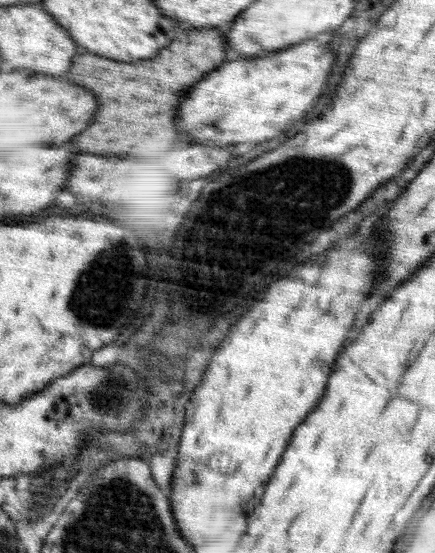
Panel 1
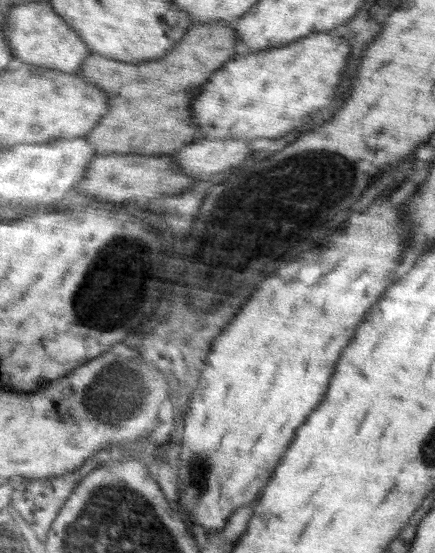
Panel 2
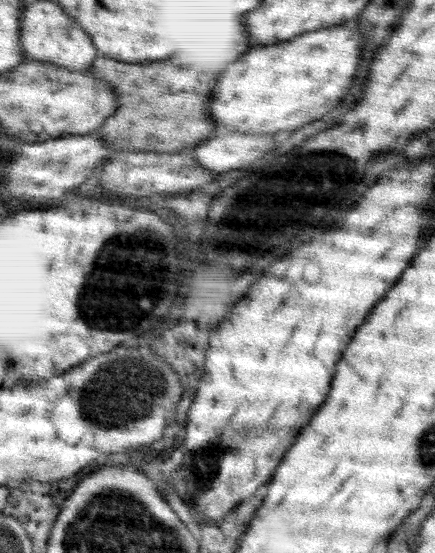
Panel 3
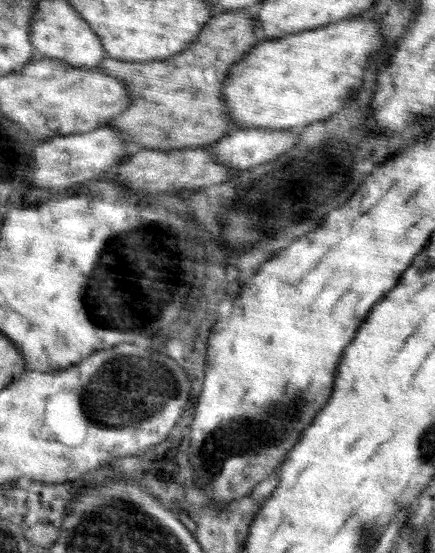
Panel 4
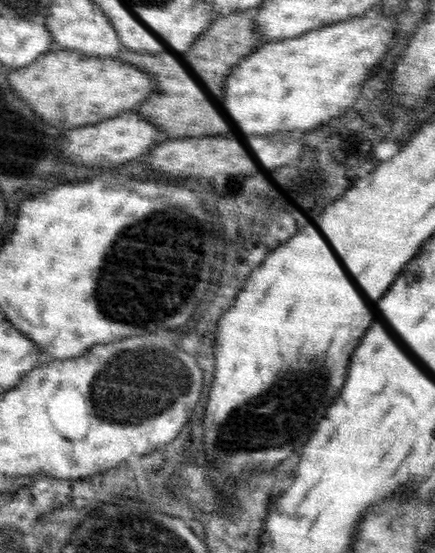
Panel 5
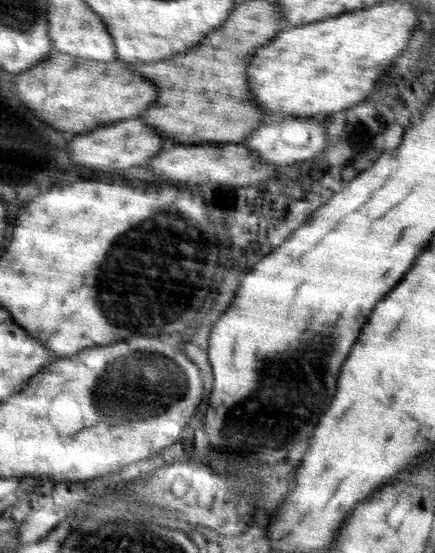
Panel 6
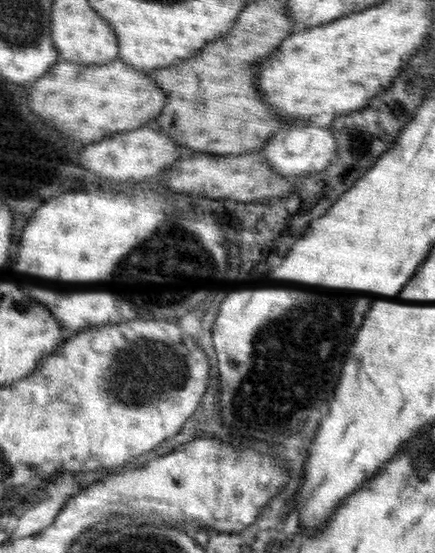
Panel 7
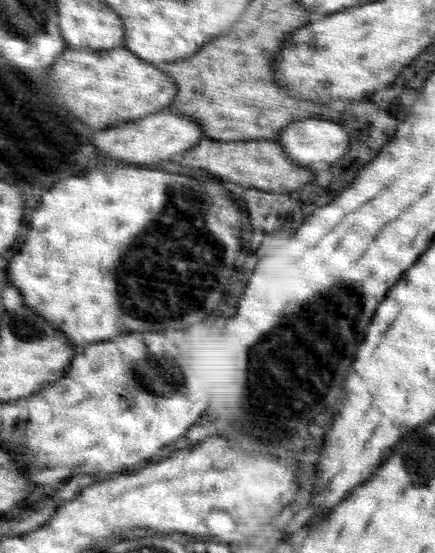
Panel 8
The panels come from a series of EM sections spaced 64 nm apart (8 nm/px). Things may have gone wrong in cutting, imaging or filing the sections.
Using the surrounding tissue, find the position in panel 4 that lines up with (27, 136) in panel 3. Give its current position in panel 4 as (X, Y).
(27, 136)

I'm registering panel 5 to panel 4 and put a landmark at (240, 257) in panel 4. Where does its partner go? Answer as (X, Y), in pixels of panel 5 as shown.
(248, 251)

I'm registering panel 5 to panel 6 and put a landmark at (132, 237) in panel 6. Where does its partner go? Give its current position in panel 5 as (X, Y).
(142, 228)

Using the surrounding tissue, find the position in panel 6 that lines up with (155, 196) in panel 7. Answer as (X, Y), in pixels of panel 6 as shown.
(157, 178)

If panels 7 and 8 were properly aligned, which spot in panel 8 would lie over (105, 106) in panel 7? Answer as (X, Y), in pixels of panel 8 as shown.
(106, 96)

